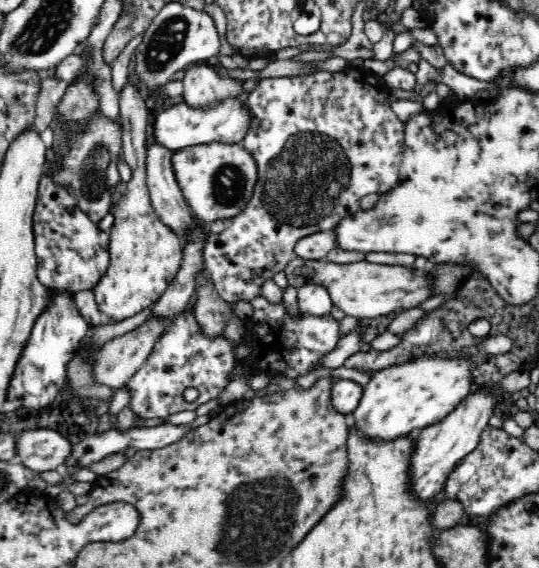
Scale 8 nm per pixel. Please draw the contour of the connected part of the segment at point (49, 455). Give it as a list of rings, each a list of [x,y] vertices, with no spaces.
[[[33,429],[24,431],[17,445],[21,464],[31,473],[60,470],[69,459],[73,445],[54,429]]]

